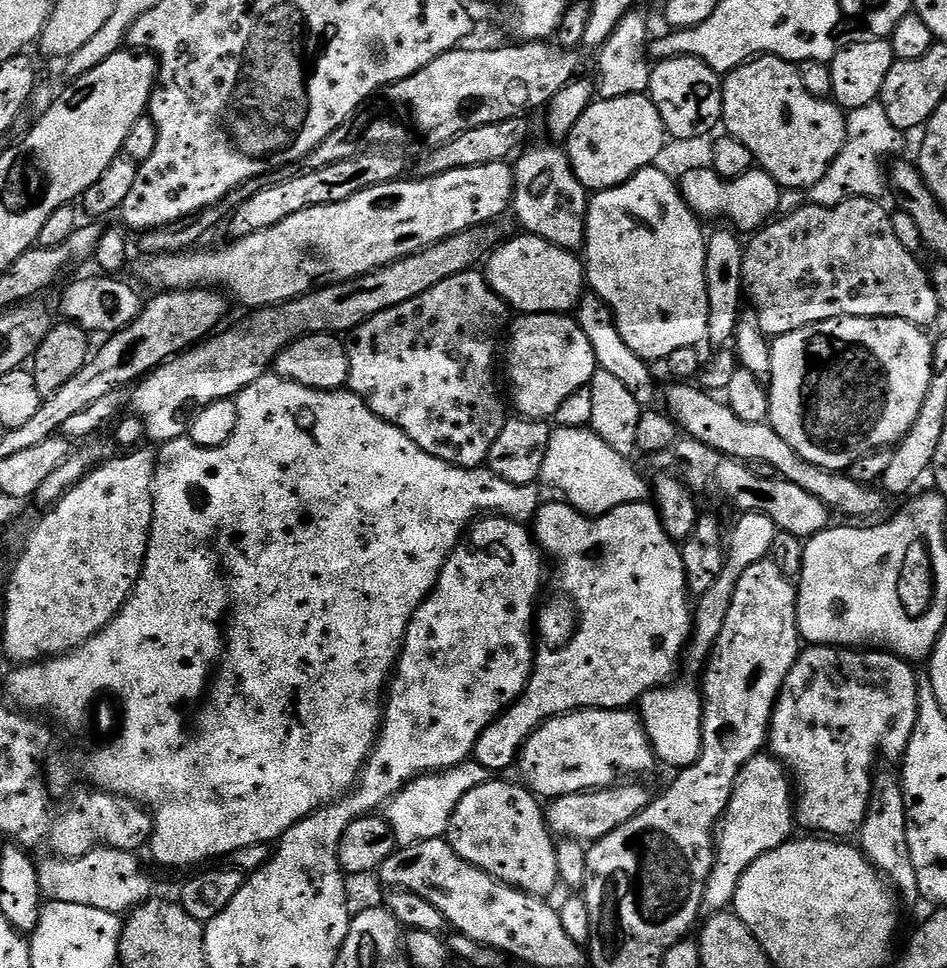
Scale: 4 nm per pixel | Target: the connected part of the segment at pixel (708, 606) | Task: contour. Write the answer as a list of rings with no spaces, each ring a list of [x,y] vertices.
[[[741,512],[736,518],[736,525],[733,526],[732,532],[730,528],[726,536],[726,555],[722,574],[718,574],[718,582],[714,582],[710,590],[703,592],[694,604],[694,648],[696,644],[697,650],[704,652],[703,654],[711,653],[712,647],[716,645],[718,634],[730,610],[730,602],[734,598],[734,590],[738,586],[738,578],[742,578],[742,574],[746,574],[750,566],[773,555],[772,547],[775,546],[778,536],[776,524],[766,514]]]

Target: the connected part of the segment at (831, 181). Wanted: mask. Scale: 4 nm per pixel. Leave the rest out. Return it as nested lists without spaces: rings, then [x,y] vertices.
[[[879,102],[851,109],[846,116],[846,142],[838,158],[834,158],[830,170],[826,170],[826,174],[822,174],[822,178],[818,178],[818,182],[814,182],[814,186],[807,189],[806,196],[800,190],[785,191],[780,197],[780,212],[793,212],[805,203],[805,200],[809,204],[833,208],[854,198],[875,200],[883,197],[884,188],[886,192],[884,159],[899,150],[900,140],[902,133],[894,126],[894,122],[890,122],[886,110]]]

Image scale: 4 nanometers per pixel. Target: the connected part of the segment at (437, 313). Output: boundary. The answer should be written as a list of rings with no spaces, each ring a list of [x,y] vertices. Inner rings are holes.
[[[473,270],[462,274],[454,274],[450,278],[438,282],[438,286],[434,286],[434,290],[426,290],[426,294],[418,294],[418,298],[410,298],[410,302],[402,302],[402,306],[382,310],[378,314],[374,314],[374,318],[370,318],[364,324],[359,324],[355,328],[350,336],[352,341],[348,340],[346,344],[349,360],[347,387],[355,396],[361,396],[364,399],[364,405],[375,416],[382,418],[387,424],[394,425],[398,430],[402,430],[402,434],[409,436],[428,456],[438,458],[447,464],[454,464],[457,468],[479,468],[487,461],[490,446],[494,446],[498,434],[502,434],[502,426],[506,419],[504,404],[500,401],[499,394],[496,393],[495,364],[496,343],[500,340],[500,331],[503,330],[504,332],[506,325],[509,323],[510,317],[508,318],[508,315],[510,315],[508,305],[489,286],[488,277],[483,271]]]

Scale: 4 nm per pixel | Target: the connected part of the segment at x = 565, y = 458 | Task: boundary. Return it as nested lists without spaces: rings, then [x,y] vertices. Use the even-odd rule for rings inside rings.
[[[591,427],[586,428],[556,428],[550,442],[546,446],[546,458],[540,471],[543,483],[557,488],[563,499],[571,504],[577,512],[583,512],[593,518],[604,516],[623,504],[638,504],[647,501],[650,496],[650,484],[636,473],[633,461],[623,456],[607,444]]]

